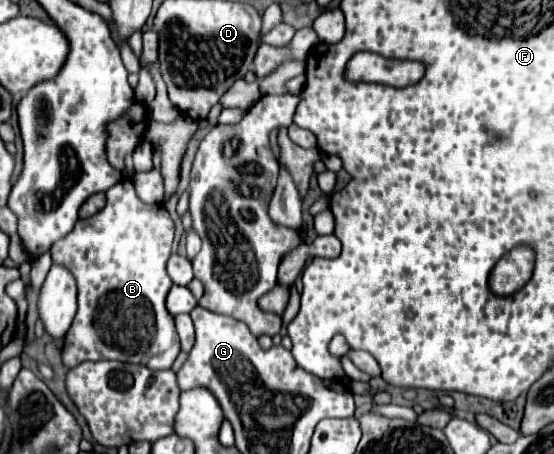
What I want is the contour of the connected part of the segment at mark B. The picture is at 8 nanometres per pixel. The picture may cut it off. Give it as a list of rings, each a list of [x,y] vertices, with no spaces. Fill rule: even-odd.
[[[121,179],[107,191],[107,205],[89,219],[79,219],[69,235],[53,243],[51,257],[71,269],[79,287],[79,309],[71,329],[65,335],[63,363],[75,367],[83,361],[115,359],[145,365],[153,371],[169,369],[179,355],[179,339],[173,323],[173,315],[165,307],[165,297],[173,287],[165,267],[173,247],[173,219],[169,211],[157,203],[145,203],[137,197],[133,181]]]

